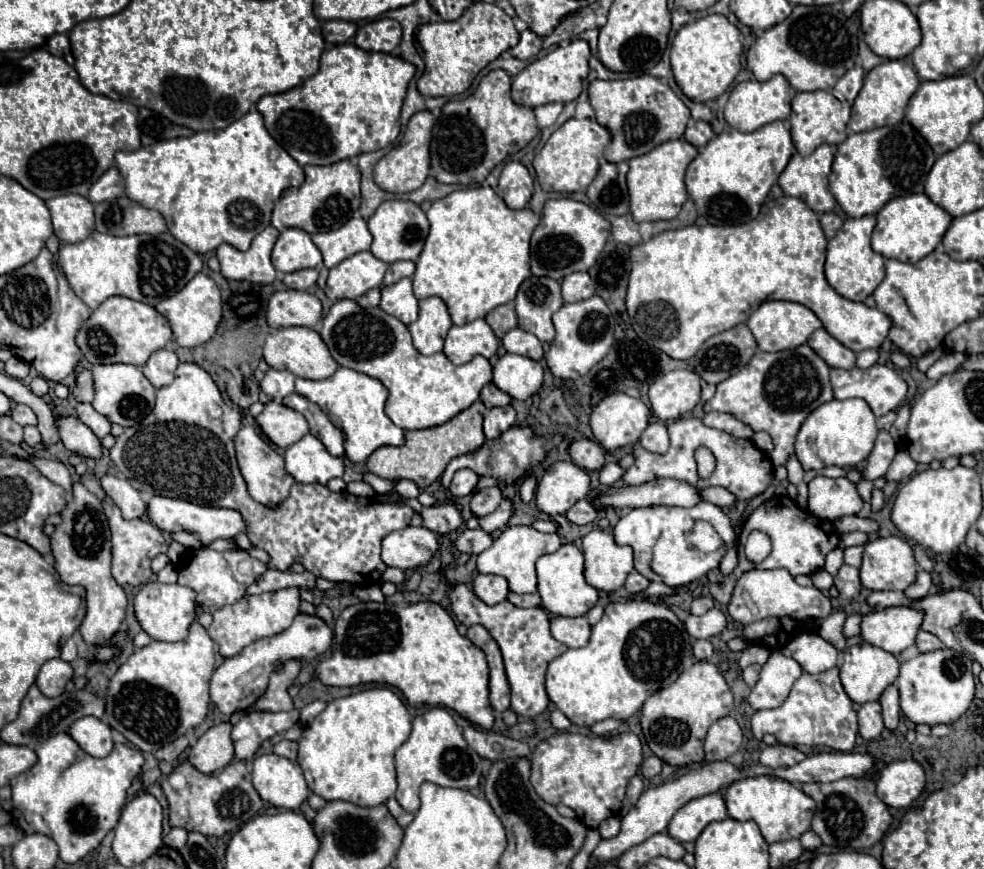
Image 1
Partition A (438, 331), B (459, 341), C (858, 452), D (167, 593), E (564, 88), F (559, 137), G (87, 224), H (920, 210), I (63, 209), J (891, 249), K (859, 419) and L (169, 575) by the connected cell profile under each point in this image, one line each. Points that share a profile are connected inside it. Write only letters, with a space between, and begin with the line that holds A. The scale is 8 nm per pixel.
A
B
C K
D
E
F
G I
H J
L

